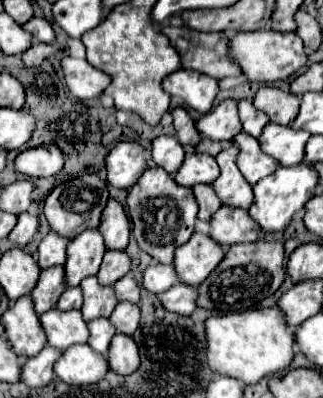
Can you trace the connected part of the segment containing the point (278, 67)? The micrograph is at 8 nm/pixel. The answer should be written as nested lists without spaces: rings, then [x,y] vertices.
[[[271,29],[233,35],[229,39],[229,57],[241,67],[251,83],[273,83],[287,79],[307,63],[303,41],[295,33],[279,33]]]

